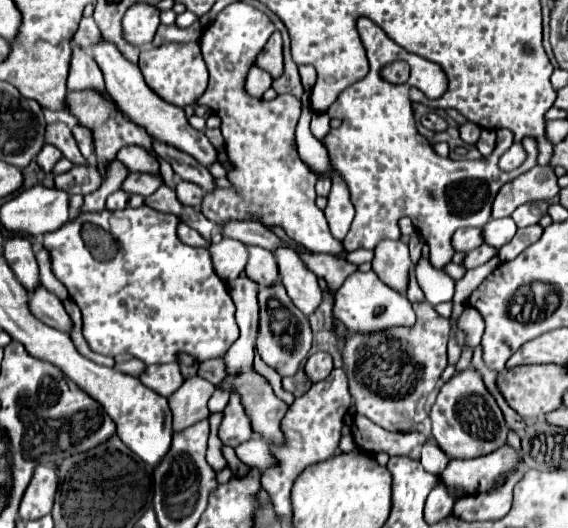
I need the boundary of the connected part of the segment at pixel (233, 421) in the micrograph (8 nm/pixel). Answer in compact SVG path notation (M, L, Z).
M238 394L230 396L230 402L224 410L224 420L222 420L220 430L218 430L218 436L226 446L232 446L232 448L236 448L238 444L252 438L252 428L250 428L248 416L244 414L244 408L240 404Z

